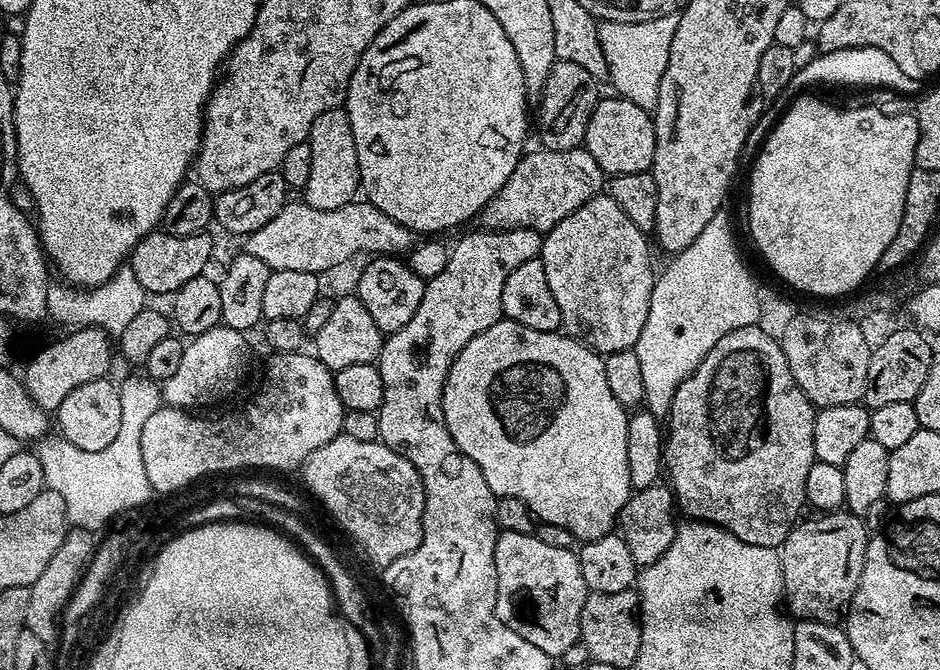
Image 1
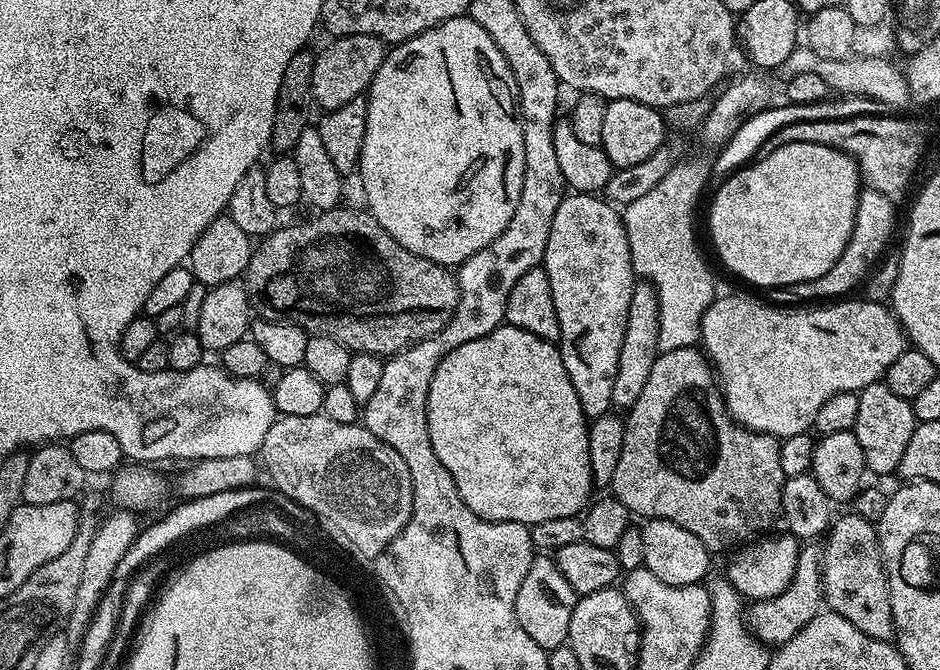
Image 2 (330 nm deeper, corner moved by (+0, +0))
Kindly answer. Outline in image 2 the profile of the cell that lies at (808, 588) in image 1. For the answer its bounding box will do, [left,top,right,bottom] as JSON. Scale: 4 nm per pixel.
[820,515,896,641]

